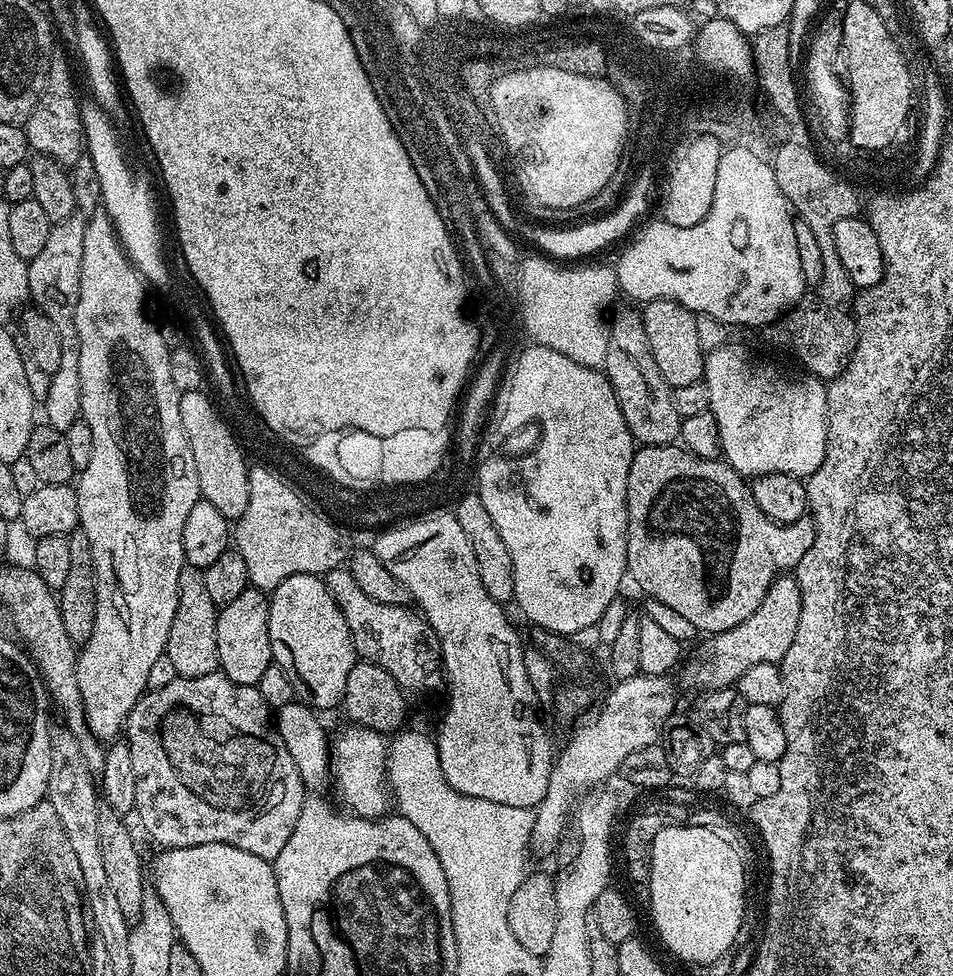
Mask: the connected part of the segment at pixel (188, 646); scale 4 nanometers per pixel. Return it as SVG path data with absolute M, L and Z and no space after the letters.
M186 566L178 574L178 610L174 610L174 622L170 622L170 638L165 653L174 662L174 670L180 678L202 678L217 671L218 658L218 606L206 591L206 578L202 568Z

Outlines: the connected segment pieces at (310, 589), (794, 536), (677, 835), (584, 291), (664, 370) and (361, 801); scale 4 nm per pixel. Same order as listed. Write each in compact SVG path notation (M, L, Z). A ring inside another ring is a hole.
M294 574L272 589L270 610L270 646L274 663L290 678L297 697L313 710L341 707L346 694L346 678L358 663L356 647L350 638L350 626L338 610L323 579L310 574Z
M679 443L675 444L649 444L640 446L632 453L630 462L630 474L628 475L628 572L630 580L633 580L645 593L647 599L663 602L665 606L670 606L677 612L683 614L694 625L697 633L715 634L730 630L734 626L750 618L758 606L761 605L766 592L775 582L777 576L795 569L796 563L814 546L814 534L816 533L816 523L811 515L804 515L789 524L776 524L754 502L749 481L743 476L739 476L723 459L707 460L698 458L694 453L688 452Z
M683 822L683 824L669 823L662 830L658 830L658 834L652 839L652 858L650 861L650 867L648 875L646 877L646 883L648 883L648 896L652 899L652 920L656 923L656 932L660 935L662 943L668 945L669 953L672 956L679 956L681 960L712 960L713 954L722 954L727 957L731 948L737 947L737 940L739 938L739 927L742 926L744 921L745 909L745 887L746 880L744 880L744 871L746 871L746 865L740 858L740 853L734 847L731 839L723 840L722 837L716 833L711 827L694 826L689 822Z
M535 254L536 256L525 255L520 262L520 297L519 307L522 309L522 323L524 322L524 328L533 337L531 338L535 343L546 346L547 348L553 348L558 350L558 354L566 354L566 358L570 358L574 362L579 364L585 364L588 368L600 368L606 358L606 350L608 349L608 326L609 321L606 317L609 315L608 307L612 304L612 299L618 296L618 285L616 282L616 270L615 267L609 266L608 268L604 264L592 264L596 262L588 262L585 268L576 268L580 266L565 266L563 263L557 262L555 259L549 258L544 254Z
M649 300L643 305L642 315L646 326L646 342L650 342L650 354L658 362L658 371L670 387L698 384L704 378L706 353L698 346L696 316L686 306L673 300Z
M347 726L348 728L344 728L341 730L340 733L337 734L337 736L334 736L334 739L331 741L330 744L330 776L331 779L334 781L334 788L336 784L336 792L338 795L340 795L340 800L345 809L349 813L358 815L358 816L367 816L369 818L379 818L385 813L389 811L390 808L390 789L388 787L388 745L389 741L385 739L381 733L377 732L375 728L365 728L363 726Z

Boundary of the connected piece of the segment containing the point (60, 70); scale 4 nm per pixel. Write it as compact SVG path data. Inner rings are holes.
M60 54L53 55L48 62L48 77L40 100L27 118L26 131L29 149L41 156L54 158L59 164L70 166L85 155L84 117L76 101L76 84L72 81L67 58Z

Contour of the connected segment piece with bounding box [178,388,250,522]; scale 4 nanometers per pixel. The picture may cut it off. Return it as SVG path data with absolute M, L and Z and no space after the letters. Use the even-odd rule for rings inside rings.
M200 388L182 392L178 402L178 411L182 414L182 430L186 430L190 454L194 454L194 470L198 470L201 497L206 502L210 502L210 506L214 506L218 514L222 514L229 522L235 522L240 519L242 510L246 510L246 502L250 498L250 478L248 477L250 464L249 461L244 461L246 452L222 415L217 401L212 396L211 398Z

